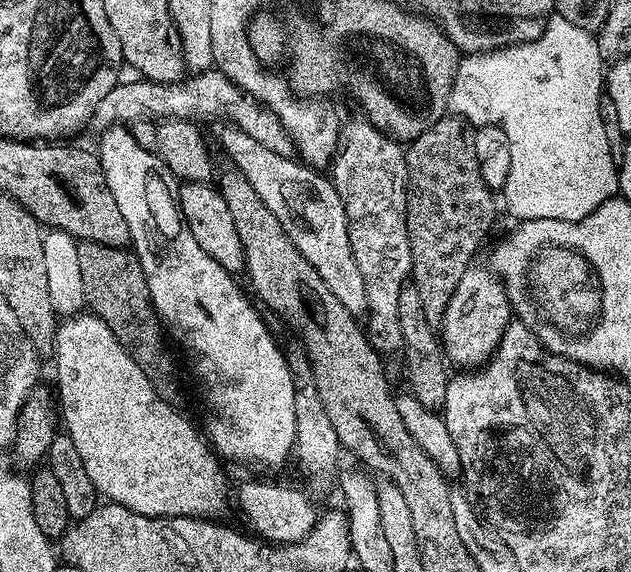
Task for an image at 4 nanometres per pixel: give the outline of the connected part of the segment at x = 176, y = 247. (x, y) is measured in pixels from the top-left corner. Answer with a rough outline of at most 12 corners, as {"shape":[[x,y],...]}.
{"shape":[[125,125],[96,153],[227,463],[280,465],[294,377]]}

